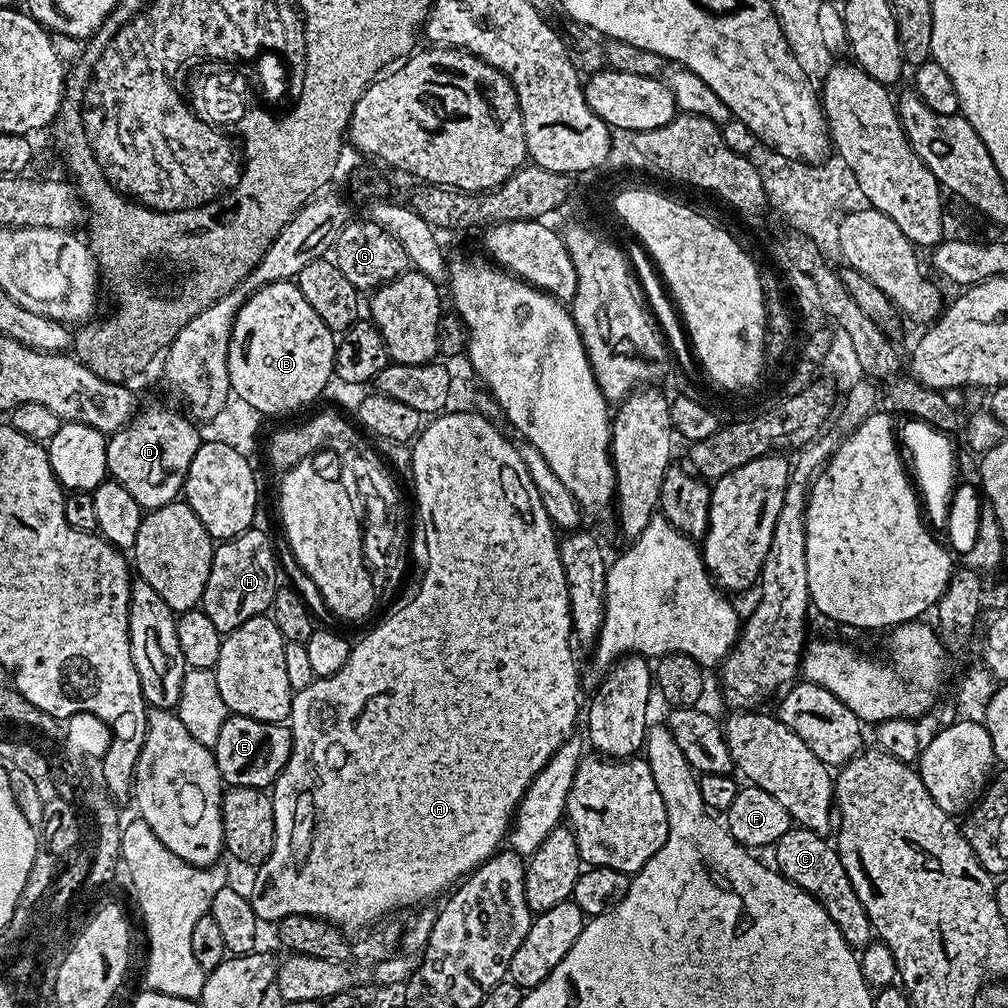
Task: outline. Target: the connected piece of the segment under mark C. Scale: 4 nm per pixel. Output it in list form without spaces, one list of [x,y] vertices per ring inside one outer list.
[[[794,826],[778,838],[774,846],[776,852],[775,867],[790,882],[794,882],[802,890],[811,892],[820,904],[830,914],[834,926],[846,938],[846,942],[854,950],[863,950],[874,940],[872,923],[862,906],[858,902],[858,894],[854,894],[854,886],[850,886],[850,878],[840,861],[840,855],[837,854],[835,847],[828,844],[823,835],[803,826]]]

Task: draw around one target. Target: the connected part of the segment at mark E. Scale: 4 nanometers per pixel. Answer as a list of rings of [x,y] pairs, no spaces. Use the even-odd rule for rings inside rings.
[[[229,715],[214,747],[220,779],[233,788],[271,789],[286,766],[292,749],[292,730],[287,723],[258,722],[254,718]]]

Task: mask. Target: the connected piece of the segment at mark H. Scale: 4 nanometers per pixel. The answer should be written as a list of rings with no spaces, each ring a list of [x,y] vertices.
[[[259,526],[250,527],[229,540],[219,541],[212,550],[210,578],[206,578],[206,590],[202,594],[199,607],[222,634],[232,632],[242,626],[242,622],[250,622],[250,618],[265,615],[271,609],[278,587],[276,572],[278,576],[278,552],[272,549],[271,538]]]

